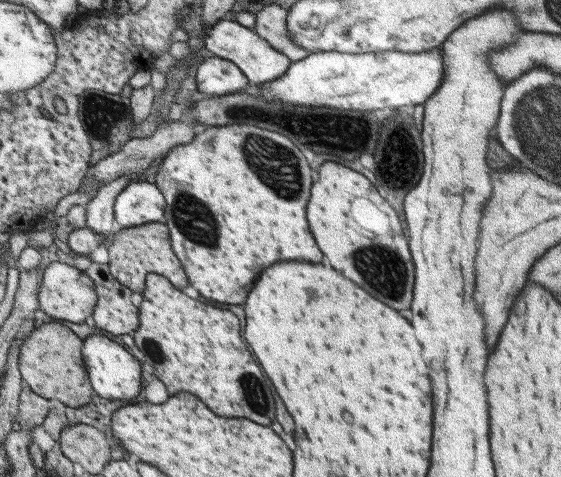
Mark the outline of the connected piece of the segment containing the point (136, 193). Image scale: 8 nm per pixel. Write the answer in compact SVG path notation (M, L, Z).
M138 179L122 191L115 204L116 221L123 228L167 221L165 211L167 202L161 188Z

